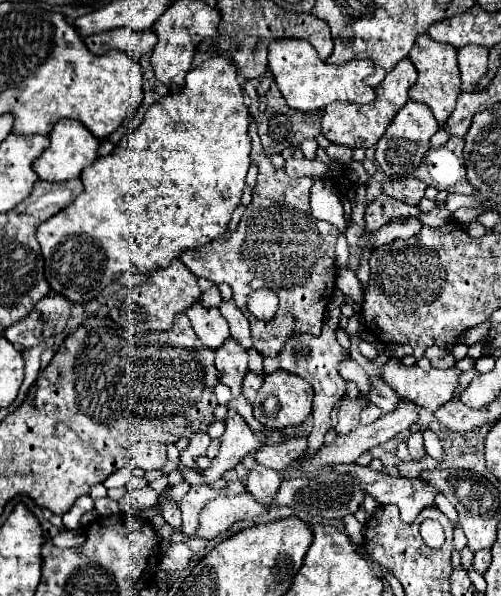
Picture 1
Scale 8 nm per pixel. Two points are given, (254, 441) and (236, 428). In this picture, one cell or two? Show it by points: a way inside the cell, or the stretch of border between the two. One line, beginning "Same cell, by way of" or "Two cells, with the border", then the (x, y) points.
Same cell, by way of (250, 441)

